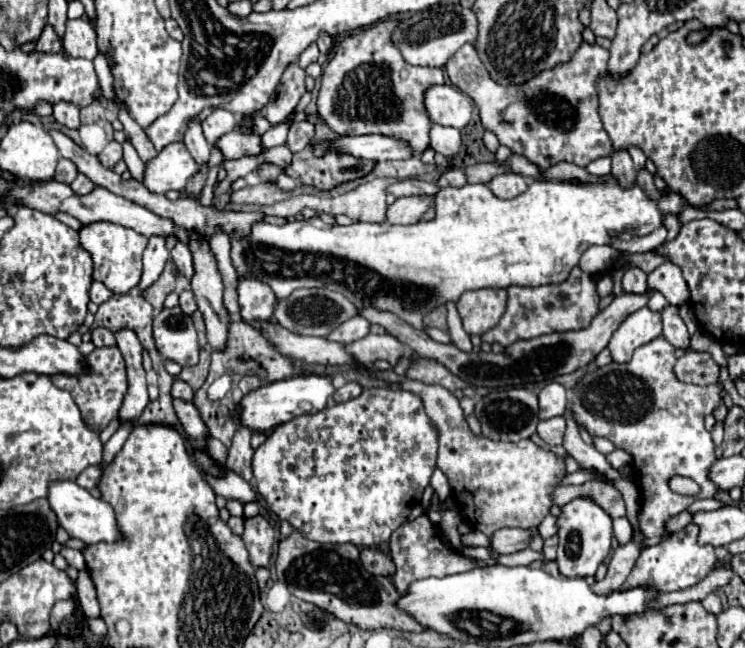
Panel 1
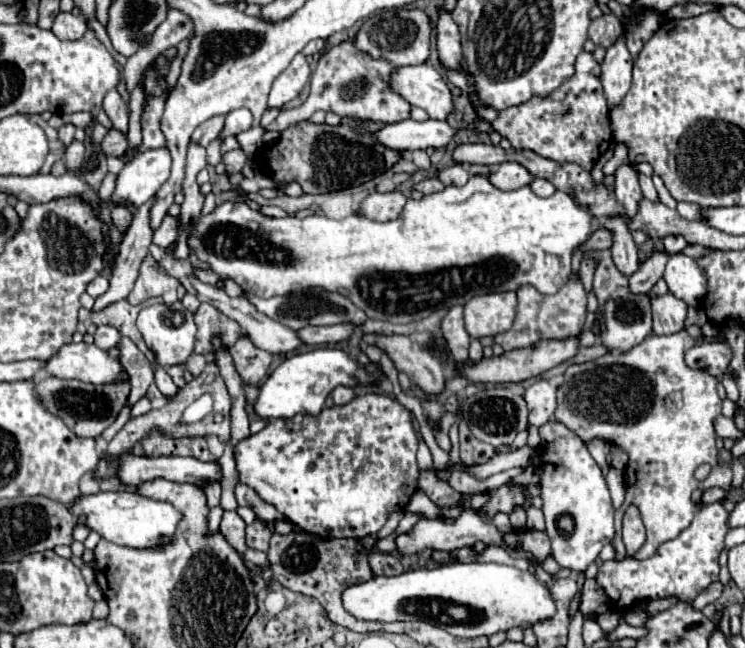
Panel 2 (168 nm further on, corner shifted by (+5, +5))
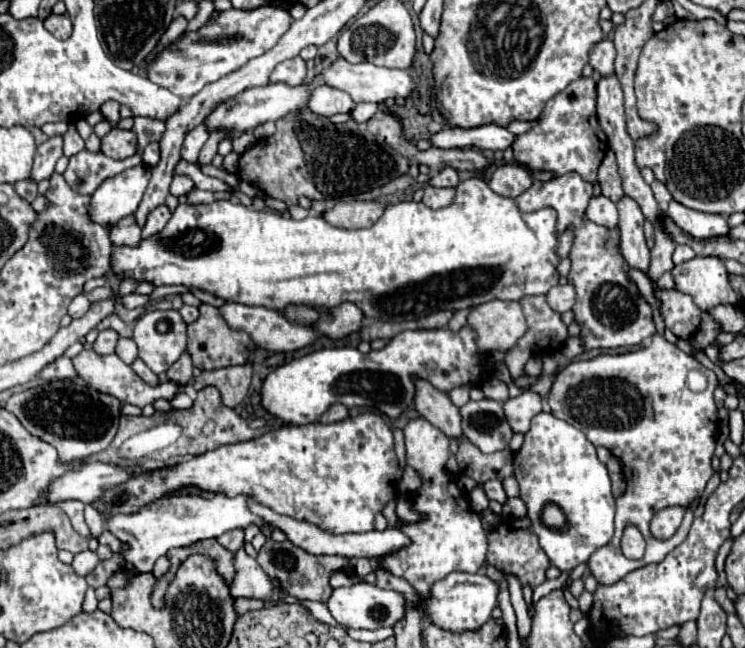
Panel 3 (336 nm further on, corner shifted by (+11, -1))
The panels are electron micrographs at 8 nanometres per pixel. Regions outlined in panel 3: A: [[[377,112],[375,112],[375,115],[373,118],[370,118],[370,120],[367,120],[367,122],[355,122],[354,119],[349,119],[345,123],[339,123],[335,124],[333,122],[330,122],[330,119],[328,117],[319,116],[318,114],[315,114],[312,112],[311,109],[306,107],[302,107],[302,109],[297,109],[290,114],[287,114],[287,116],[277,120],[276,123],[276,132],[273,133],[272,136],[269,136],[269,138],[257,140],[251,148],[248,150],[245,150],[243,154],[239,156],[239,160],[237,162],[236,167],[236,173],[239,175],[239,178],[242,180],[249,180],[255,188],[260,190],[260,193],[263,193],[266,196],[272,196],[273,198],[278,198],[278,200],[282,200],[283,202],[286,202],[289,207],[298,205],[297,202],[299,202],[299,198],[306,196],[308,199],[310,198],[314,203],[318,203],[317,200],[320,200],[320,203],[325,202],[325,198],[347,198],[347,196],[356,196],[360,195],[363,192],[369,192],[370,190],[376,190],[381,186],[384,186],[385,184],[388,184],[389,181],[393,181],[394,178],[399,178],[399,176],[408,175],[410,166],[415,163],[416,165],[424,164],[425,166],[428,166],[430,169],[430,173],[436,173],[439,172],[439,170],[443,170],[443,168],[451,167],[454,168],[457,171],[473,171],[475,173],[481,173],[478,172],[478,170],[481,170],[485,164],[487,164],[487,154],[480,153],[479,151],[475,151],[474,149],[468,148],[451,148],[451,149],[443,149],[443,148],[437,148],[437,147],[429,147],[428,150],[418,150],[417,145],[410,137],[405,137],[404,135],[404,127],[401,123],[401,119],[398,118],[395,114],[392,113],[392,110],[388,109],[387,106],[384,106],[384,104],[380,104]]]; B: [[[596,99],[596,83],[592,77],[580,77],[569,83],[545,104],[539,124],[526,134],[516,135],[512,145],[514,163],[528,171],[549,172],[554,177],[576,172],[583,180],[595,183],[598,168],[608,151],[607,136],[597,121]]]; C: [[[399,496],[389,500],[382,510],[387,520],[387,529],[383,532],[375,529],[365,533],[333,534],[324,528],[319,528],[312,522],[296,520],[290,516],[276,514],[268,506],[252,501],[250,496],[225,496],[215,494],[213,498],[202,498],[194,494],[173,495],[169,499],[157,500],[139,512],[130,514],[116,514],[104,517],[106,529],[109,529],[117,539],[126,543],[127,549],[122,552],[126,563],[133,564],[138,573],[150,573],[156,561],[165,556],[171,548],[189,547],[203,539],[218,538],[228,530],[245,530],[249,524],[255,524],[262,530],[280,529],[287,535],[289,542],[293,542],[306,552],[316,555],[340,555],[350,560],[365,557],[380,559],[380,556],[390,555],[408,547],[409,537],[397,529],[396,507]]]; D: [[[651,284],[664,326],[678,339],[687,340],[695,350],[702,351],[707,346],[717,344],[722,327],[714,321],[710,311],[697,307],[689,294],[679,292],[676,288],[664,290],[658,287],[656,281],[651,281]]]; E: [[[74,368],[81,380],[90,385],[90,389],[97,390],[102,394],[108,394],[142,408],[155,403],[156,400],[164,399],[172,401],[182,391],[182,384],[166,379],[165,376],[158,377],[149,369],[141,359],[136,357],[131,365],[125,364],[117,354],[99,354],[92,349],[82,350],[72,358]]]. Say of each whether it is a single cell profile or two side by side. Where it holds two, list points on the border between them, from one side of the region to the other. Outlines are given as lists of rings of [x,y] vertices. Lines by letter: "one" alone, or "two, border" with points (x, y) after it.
A: one
B: one
C: two, border (252, 501), (249, 508), (268, 527)
D: one
E: two, border (131, 365), (130, 367), (149, 384), (156, 384), (161, 377)

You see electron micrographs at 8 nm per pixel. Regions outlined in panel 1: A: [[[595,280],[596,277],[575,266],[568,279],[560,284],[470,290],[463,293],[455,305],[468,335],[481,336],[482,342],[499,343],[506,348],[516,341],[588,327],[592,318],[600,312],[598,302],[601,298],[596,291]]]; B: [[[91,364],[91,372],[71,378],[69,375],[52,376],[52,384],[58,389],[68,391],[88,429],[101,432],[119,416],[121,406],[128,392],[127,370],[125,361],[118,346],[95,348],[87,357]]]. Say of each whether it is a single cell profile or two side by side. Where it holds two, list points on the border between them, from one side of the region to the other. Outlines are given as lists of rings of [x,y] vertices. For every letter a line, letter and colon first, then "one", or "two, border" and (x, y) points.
A: two, border (507, 289), (507, 301), (502, 316), (491, 329), (480, 335)
B: one

